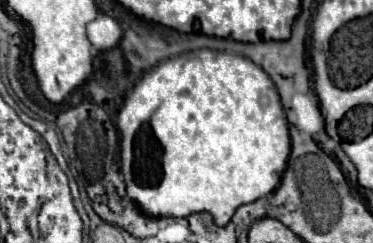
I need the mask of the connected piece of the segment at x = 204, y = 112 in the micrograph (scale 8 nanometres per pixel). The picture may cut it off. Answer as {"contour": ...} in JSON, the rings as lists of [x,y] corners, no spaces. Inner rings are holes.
{"contour":[[[192,50],[186,54],[180,54],[176,58],[164,60],[158,66],[154,66],[148,74],[142,76],[142,80],[134,86],[134,90],[130,90],[126,95],[123,106],[118,112],[116,118],[118,130],[120,130],[120,174],[126,182],[126,196],[136,202],[148,216],[154,218],[186,218],[190,214],[196,212],[208,212],[214,218],[216,226],[226,226],[230,222],[230,218],[234,216],[236,208],[246,204],[246,202],[254,202],[270,192],[274,192],[274,188],[280,184],[284,168],[286,168],[286,160],[290,154],[290,132],[288,132],[288,122],[280,104],[280,96],[276,92],[274,82],[268,78],[268,74],[256,66],[250,58],[238,56],[238,54],[228,54],[228,52],[218,52],[218,50]]]}

